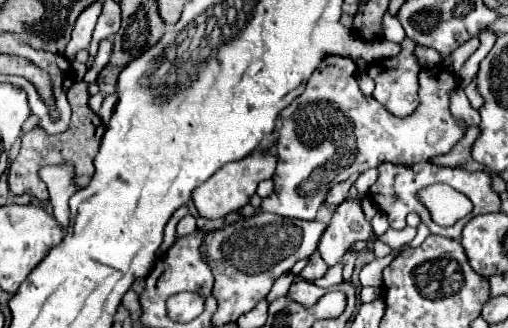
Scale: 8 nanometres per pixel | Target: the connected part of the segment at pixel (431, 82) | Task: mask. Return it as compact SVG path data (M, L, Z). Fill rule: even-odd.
M339 55L325 57L315 73L309 77L305 91L295 97L291 105L283 109L281 117L281 129L277 137L277 171L273 175L275 191L261 201L261 211L271 211L283 217L295 217L295 219L315 219L317 209L323 205L327 191L349 179L353 173L363 173L367 169L377 167L379 163L401 163L401 165L413 165L427 161L435 155L449 153L459 137L463 137L465 127L457 123L449 113L449 95L457 87L457 79L451 71L445 67L431 67L421 69L419 73L419 107L409 117L395 117L391 115L375 97L367 97L361 93L357 83L357 67L355 61ZM349 121L353 123L353 137L355 145L349 145Z

